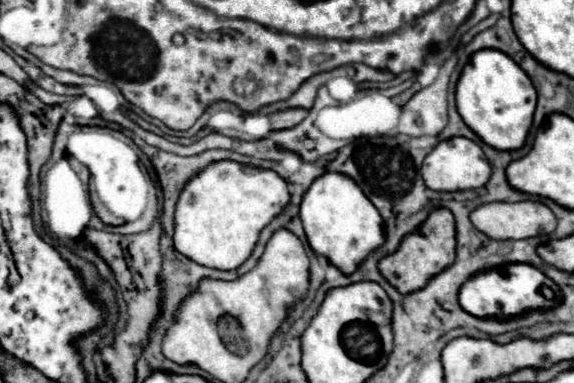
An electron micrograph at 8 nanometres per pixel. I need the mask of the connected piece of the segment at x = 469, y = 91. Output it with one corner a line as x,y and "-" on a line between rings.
481,49
471,55
471,61
465,65
461,79
457,83
457,111
467,123
467,127
473,129
473,133
479,135
489,147
497,147
499,151
521,149
533,123
535,105
537,105
537,93
531,79
509,55
495,49

